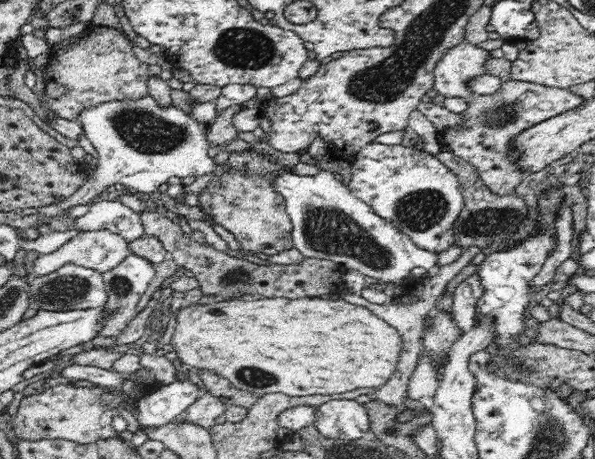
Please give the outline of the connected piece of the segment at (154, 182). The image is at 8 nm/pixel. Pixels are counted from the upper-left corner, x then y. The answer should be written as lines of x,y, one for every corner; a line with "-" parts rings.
150,95
142,99
125,99
99,103
96,107
84,108
77,117
77,122
83,127
83,135
88,138
98,152
98,162
95,172
88,178
84,185
72,195
52,205
43,205
37,209
38,215
46,217
60,217
68,208
77,209
80,205
91,202
96,195
102,194
110,185
125,185
134,187
142,193
152,193
166,185
170,177
202,177
211,174
213,176
224,173
224,164
217,165
214,158
208,155
209,143
204,133
204,125
196,122
190,114
185,113
179,107
172,105
162,107

